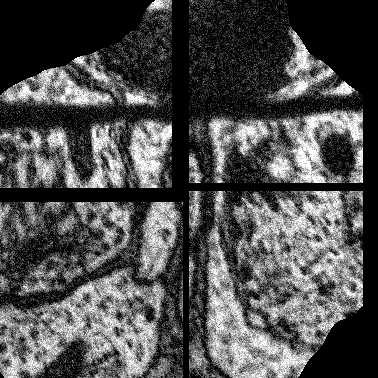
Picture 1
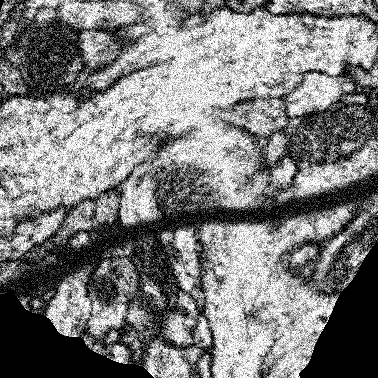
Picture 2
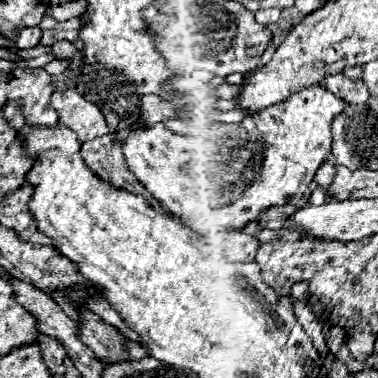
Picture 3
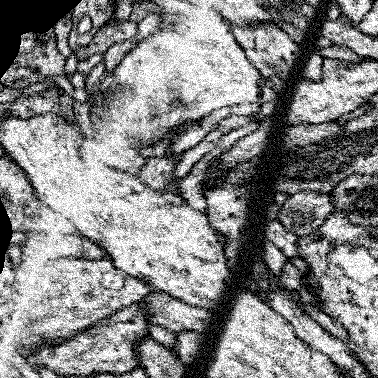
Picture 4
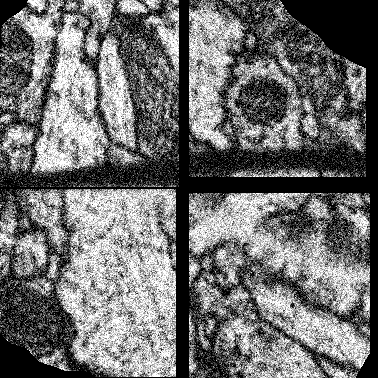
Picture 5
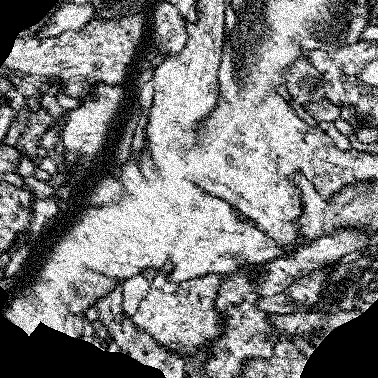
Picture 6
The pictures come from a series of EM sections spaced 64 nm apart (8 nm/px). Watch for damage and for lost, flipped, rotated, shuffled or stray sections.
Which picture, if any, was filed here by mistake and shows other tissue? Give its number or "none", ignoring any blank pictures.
1

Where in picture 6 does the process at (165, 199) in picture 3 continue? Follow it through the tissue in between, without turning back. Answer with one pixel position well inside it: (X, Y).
(245, 156)

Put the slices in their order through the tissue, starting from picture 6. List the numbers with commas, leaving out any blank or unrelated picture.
6, 4, 2, 5, 3

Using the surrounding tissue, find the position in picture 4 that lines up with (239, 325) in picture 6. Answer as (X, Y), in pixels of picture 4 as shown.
(126, 333)

